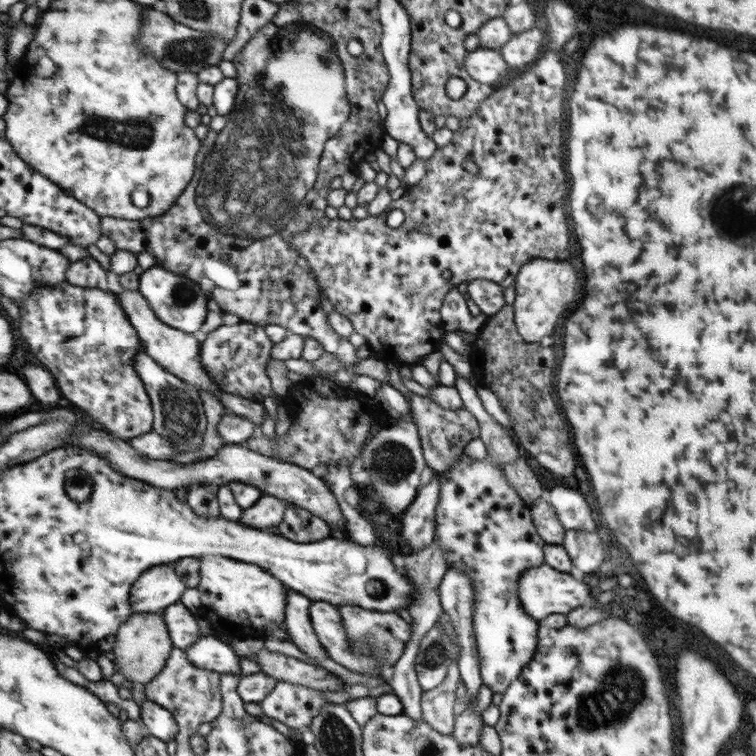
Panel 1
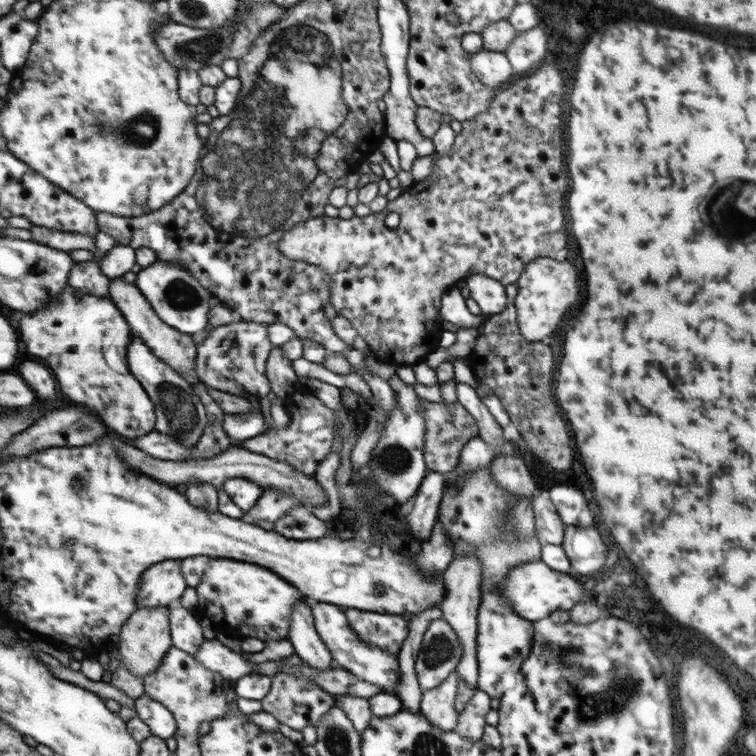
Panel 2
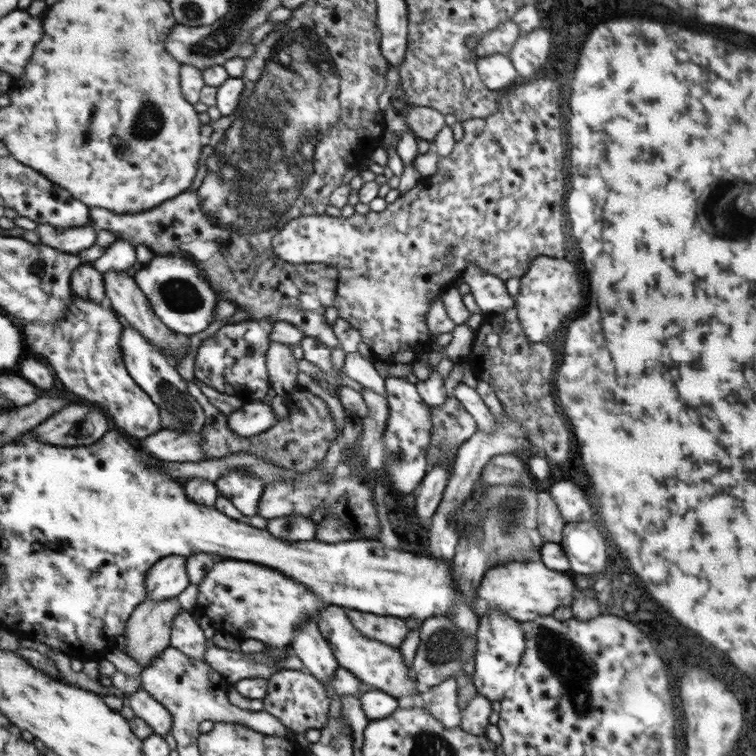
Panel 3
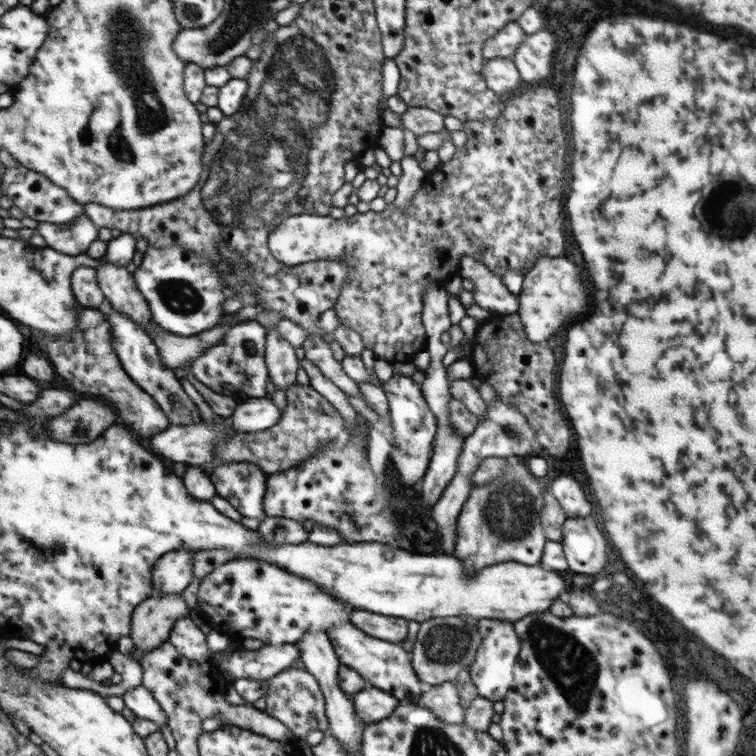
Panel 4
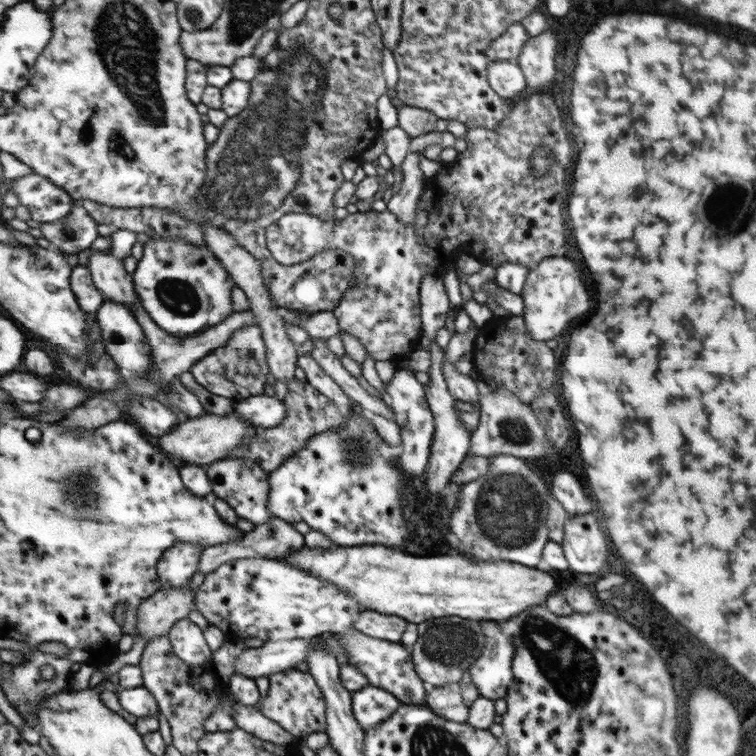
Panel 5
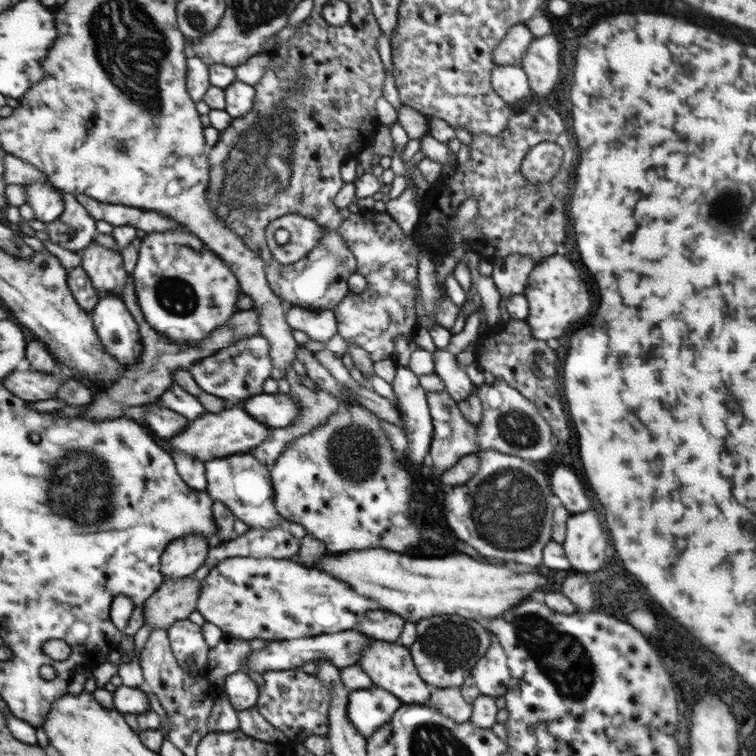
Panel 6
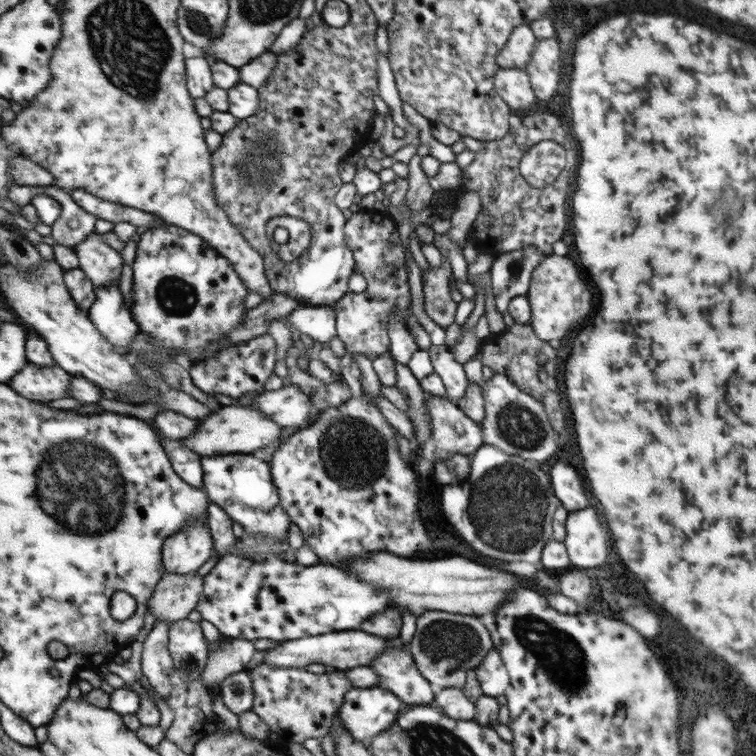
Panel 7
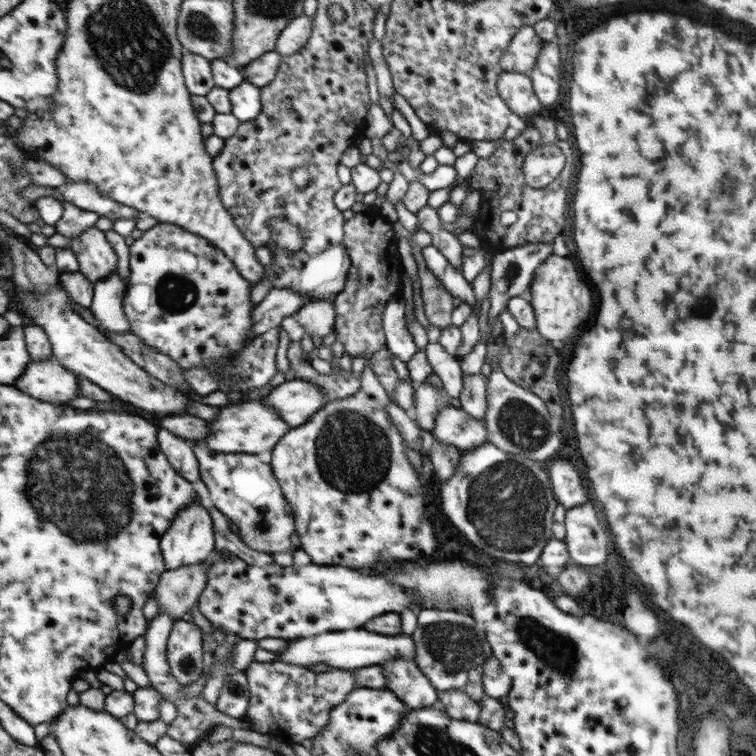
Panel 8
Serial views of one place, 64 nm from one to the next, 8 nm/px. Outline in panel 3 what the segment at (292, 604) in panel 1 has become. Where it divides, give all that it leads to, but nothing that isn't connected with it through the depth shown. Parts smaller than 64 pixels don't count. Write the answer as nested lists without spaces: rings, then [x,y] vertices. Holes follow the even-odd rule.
[[[314,620],[300,622],[299,630],[295,632],[295,639],[289,645],[293,653],[302,660],[305,670],[312,676],[315,676],[326,688],[330,696],[330,714],[331,718],[344,718],[348,732],[353,734],[352,727],[344,713],[342,713],[341,694],[336,693],[330,687],[330,680],[334,678],[334,672],[338,670],[339,664],[336,656],[332,653],[330,643],[326,641],[317,623]]]

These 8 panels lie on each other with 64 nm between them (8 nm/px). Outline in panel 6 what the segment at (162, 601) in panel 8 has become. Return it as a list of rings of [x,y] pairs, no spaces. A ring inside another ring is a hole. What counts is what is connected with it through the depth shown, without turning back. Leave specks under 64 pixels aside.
[[[193,576],[186,579],[167,578],[152,598],[147,602],[146,623],[152,630],[166,629],[179,620],[188,619],[197,610],[202,585]]]

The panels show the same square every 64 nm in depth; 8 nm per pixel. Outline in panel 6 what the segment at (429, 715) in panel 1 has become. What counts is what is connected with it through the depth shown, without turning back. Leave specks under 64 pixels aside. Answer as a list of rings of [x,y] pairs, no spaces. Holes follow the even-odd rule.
[[[458,686],[438,688],[431,694],[428,704],[460,723],[470,721],[474,714],[474,705],[466,702]]]

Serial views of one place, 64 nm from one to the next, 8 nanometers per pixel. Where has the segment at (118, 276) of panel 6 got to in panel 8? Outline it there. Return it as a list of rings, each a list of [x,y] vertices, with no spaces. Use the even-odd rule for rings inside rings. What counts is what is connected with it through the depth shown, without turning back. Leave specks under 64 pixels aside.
[[[97,226],[72,240],[70,248],[80,262],[80,270],[92,281],[101,281],[120,270],[120,254],[107,232]]]

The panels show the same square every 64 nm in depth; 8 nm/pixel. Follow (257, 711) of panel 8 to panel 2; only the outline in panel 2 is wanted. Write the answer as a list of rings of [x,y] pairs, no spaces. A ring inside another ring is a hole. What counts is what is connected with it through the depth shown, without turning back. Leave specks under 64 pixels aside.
[[[277,672],[272,677],[272,686],[268,694],[262,698],[261,703],[262,711],[271,714],[282,724],[294,730],[302,731],[307,726],[316,726],[328,709],[335,706],[335,698],[304,675]]]

